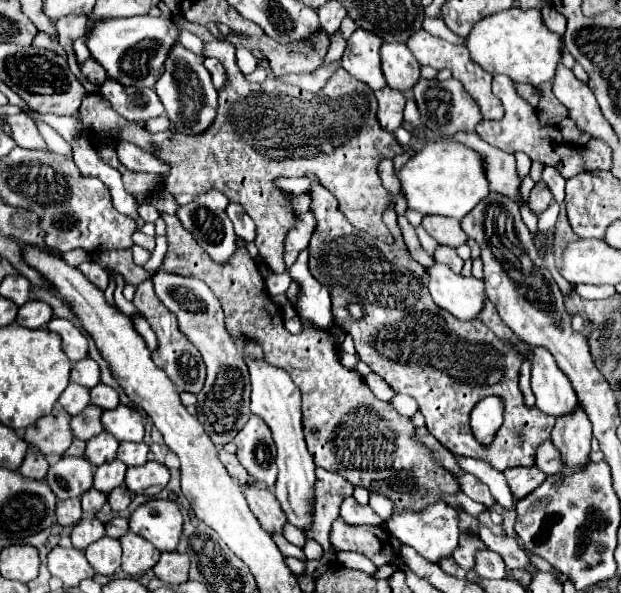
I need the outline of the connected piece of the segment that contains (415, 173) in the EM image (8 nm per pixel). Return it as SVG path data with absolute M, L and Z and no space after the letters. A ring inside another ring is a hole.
M426 142L396 176L408 208L418 210L424 216L452 216L460 220L490 192L480 154L458 142Z

